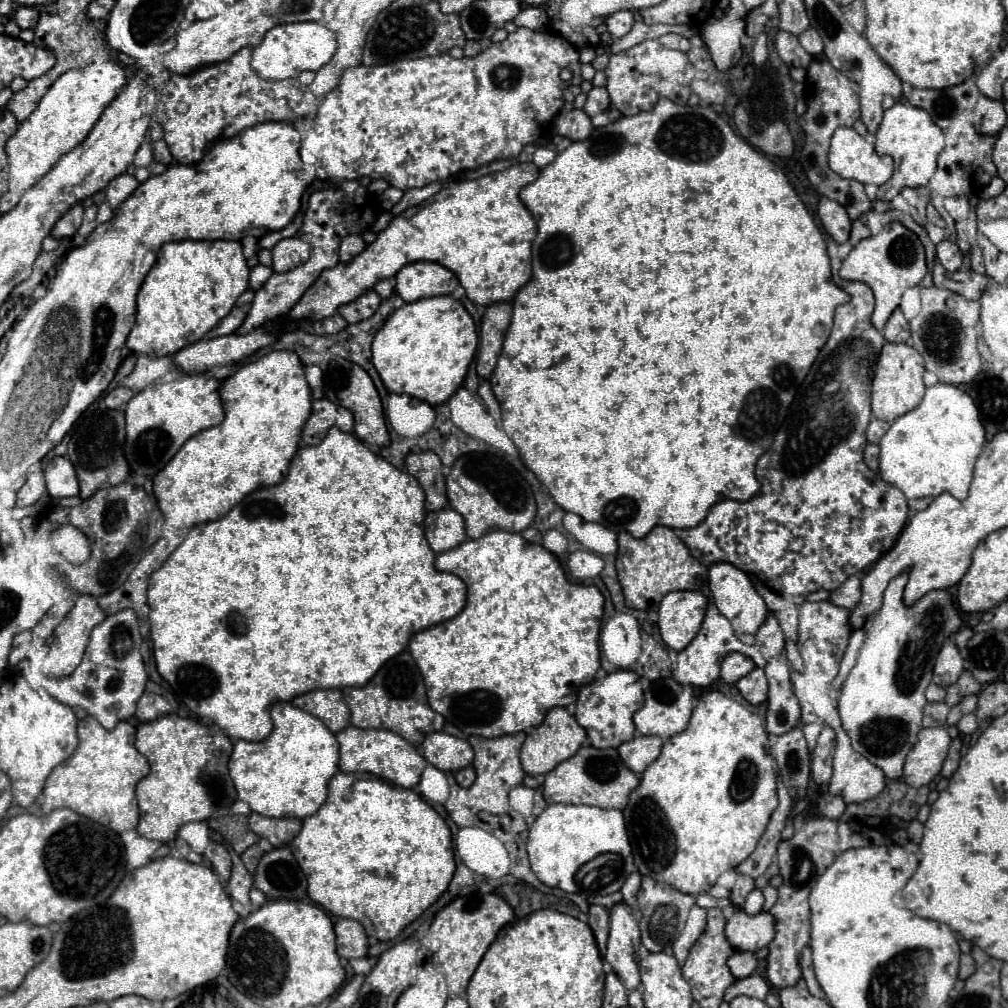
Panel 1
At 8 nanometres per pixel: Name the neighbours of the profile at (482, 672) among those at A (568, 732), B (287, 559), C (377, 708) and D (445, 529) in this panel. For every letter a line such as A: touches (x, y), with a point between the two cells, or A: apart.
A: touches (545, 715)
B: touches (456, 614)
C: touches (425, 687)
D: touches (453, 547)

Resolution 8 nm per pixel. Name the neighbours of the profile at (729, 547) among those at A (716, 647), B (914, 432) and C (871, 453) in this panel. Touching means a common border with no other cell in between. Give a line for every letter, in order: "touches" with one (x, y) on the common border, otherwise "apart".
A: apart
B: touches (893, 486)
C: touches (865, 461)

